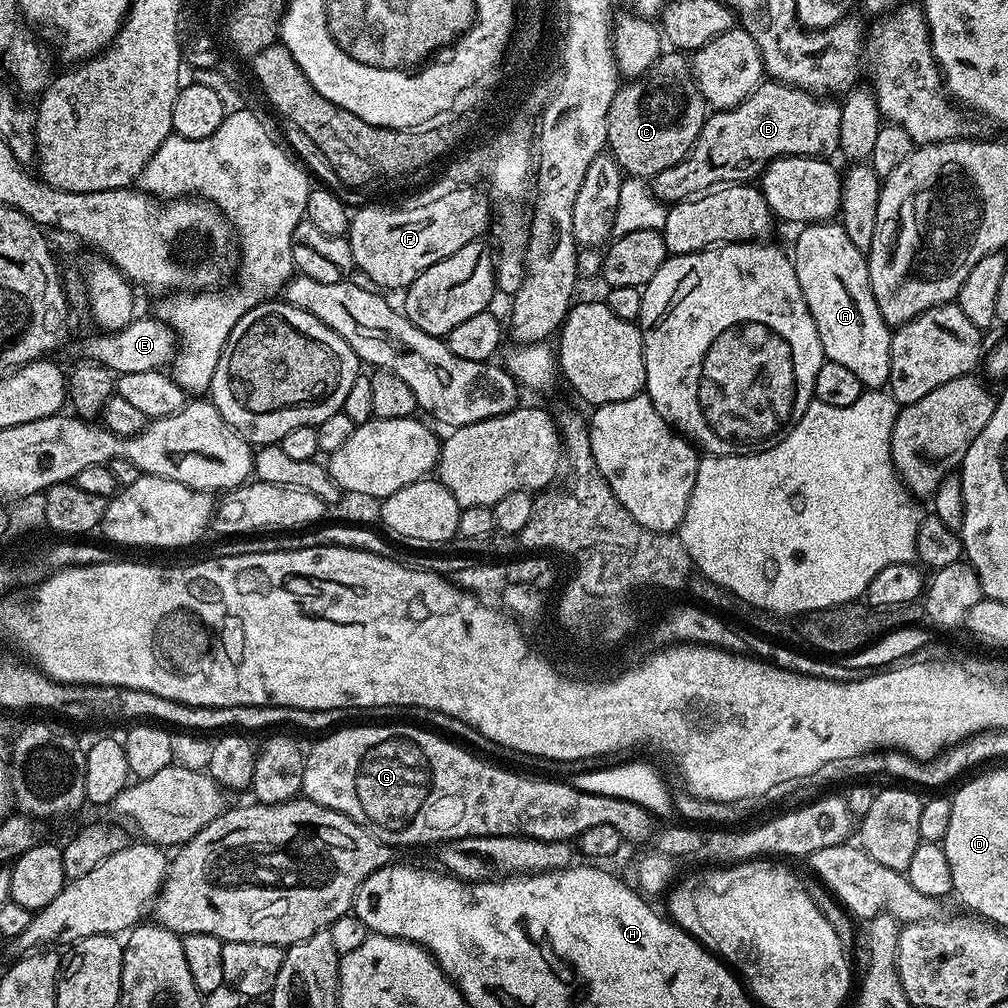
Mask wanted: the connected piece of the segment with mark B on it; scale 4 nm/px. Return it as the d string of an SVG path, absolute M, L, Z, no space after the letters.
M761 82L740 104L733 108L716 110L705 119L702 130L694 146L674 166L651 177L650 187L653 195L665 206L677 204L680 200L695 198L713 186L752 182L763 173L768 163L780 156L818 156L827 157L827 152L839 149L839 126L841 125L841 105L832 98L804 92L791 84Z

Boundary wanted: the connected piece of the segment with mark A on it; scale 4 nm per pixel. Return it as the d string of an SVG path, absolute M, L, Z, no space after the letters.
M821 222L818 224L806 224L799 229L800 232L796 236L796 245L790 248L790 257L794 270L798 274L798 286L802 288L802 294L806 298L806 306L810 310L810 314L816 323L818 330L818 338L824 347L824 355L829 360L833 360L841 370L854 374L854 378L860 385L868 390L880 390L887 385L888 375L890 374L890 350L892 349L892 334L893 329L882 318L882 314L878 310L878 302L874 302L874 294L870 286L870 274L868 273L868 258L867 255L858 246L854 246L854 242L850 242L850 237L847 236L846 230L839 222Z

